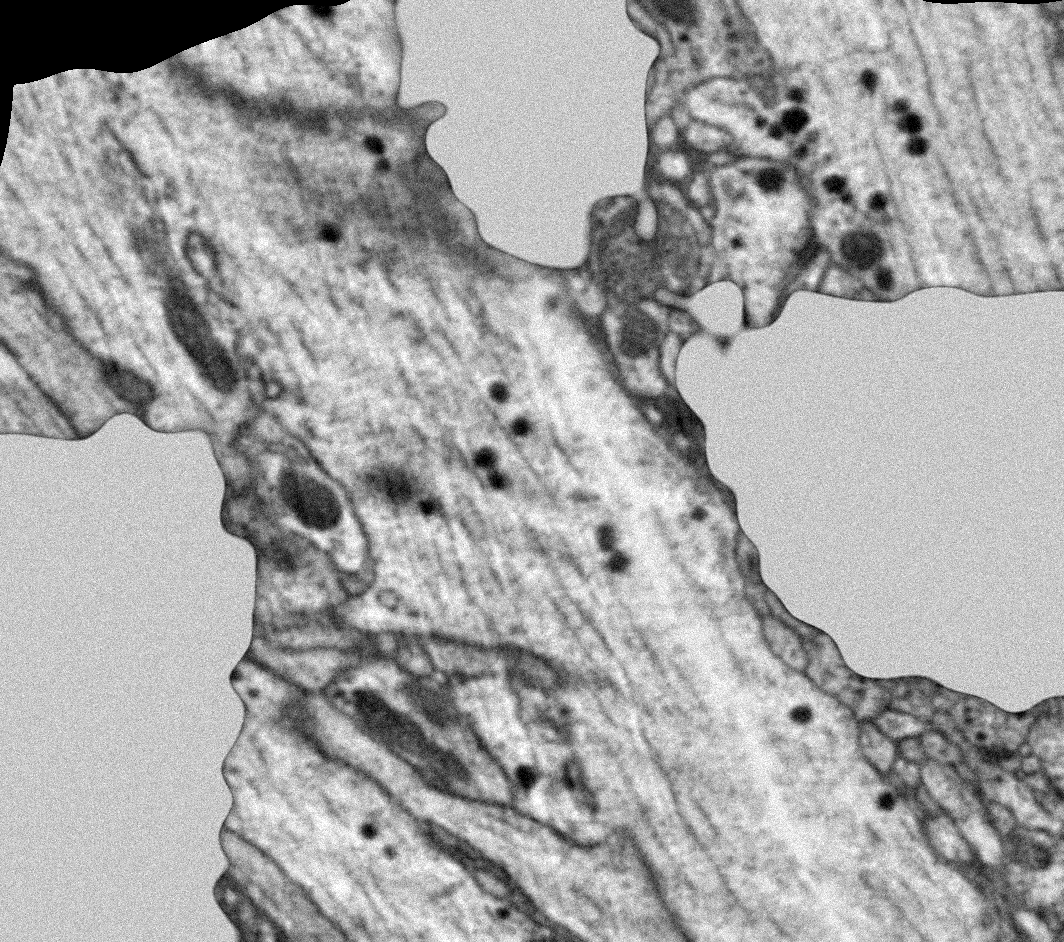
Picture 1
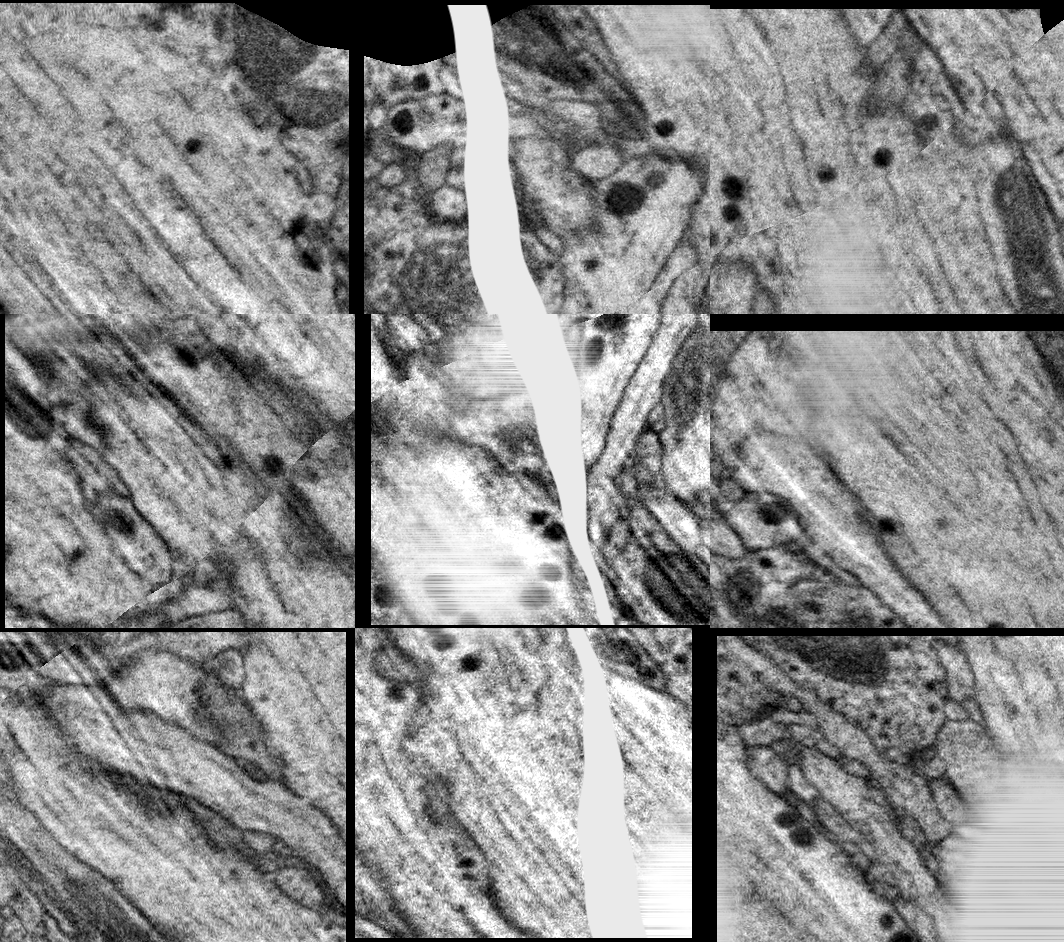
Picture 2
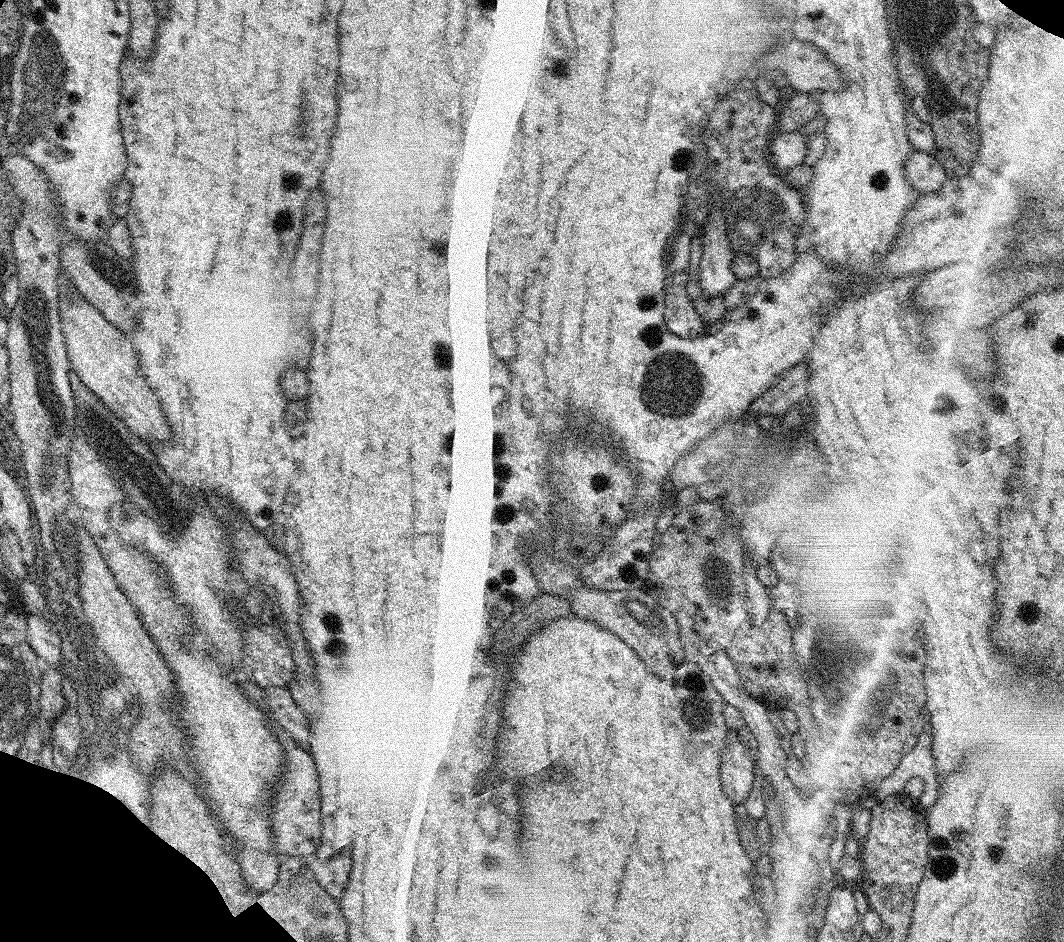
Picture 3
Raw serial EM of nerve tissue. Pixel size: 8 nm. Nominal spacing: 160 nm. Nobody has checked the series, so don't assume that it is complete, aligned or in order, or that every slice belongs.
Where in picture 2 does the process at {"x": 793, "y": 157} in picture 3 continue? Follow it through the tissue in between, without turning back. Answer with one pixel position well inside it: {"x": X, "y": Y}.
{"x": 448, "y": 202}

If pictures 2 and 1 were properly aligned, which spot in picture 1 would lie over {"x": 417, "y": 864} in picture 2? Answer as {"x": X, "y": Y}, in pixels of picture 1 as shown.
{"x": 620, "y": 878}

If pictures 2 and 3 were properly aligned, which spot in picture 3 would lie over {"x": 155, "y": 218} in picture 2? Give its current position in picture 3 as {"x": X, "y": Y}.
{"x": 587, "y": 22}

